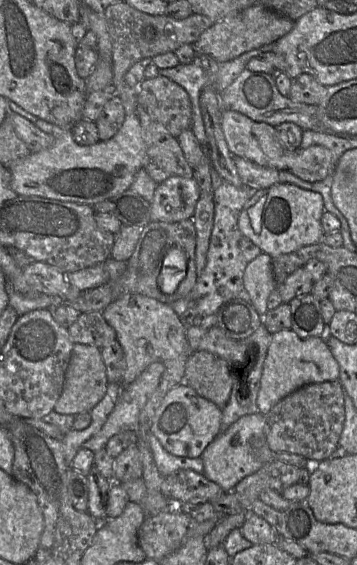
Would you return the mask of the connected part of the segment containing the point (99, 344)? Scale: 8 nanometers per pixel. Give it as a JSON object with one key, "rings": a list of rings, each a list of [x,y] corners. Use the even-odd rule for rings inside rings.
{"rings":[[[100,311],[81,313],[68,331],[74,344],[88,344],[99,349],[116,339],[115,330]]]}

